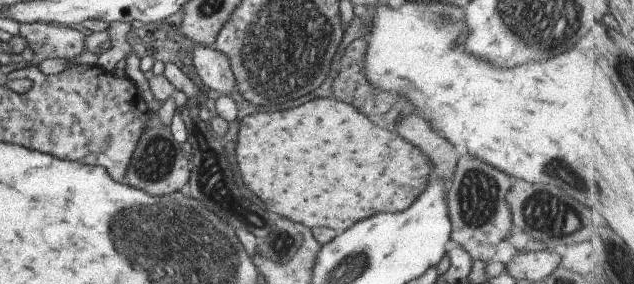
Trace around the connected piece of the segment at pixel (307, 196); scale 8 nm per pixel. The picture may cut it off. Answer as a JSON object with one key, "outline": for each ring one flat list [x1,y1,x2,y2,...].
{"outline":[[314,99,294,109,244,116,238,129,235,154,244,185,268,211,310,229,330,227,337,233,374,213,405,210,425,190,430,175,430,161,418,147,388,129,376,127,354,107,332,99]]}

